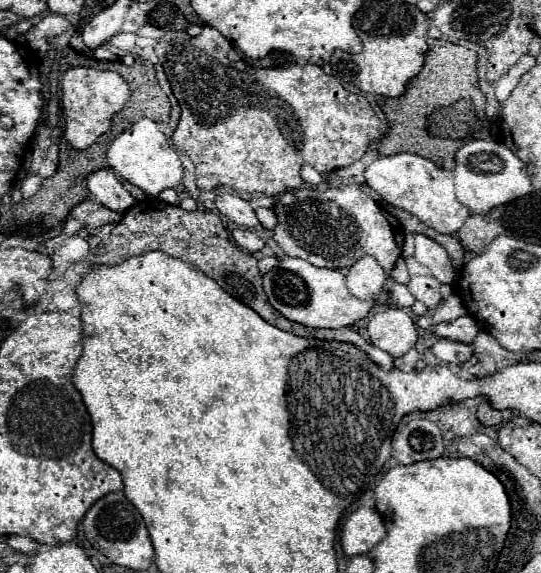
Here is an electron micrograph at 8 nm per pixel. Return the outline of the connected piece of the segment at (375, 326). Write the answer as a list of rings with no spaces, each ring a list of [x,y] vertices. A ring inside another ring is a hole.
[[[389,306],[375,314],[367,326],[371,342],[389,352],[393,358],[403,356],[417,342],[417,324],[407,310]]]

